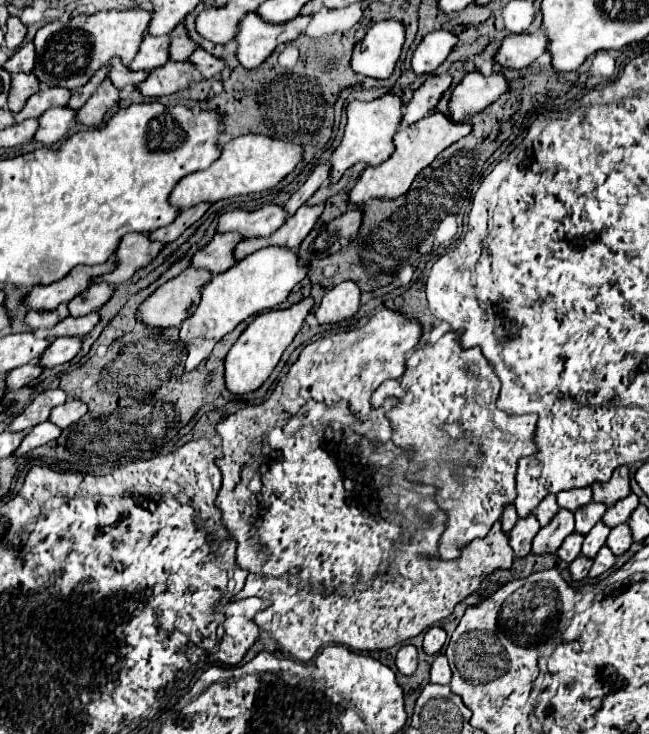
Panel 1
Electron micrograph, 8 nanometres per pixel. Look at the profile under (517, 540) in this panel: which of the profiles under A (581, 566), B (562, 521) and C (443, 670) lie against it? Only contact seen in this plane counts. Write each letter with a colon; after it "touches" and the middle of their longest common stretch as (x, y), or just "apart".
A: apart
B: touches (534, 537)
C: apart

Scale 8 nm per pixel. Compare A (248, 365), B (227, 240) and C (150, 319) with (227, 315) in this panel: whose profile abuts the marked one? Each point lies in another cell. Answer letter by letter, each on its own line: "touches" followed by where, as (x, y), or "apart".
A: touches (266, 310)
B: touches (223, 271)
C: touches (202, 287)

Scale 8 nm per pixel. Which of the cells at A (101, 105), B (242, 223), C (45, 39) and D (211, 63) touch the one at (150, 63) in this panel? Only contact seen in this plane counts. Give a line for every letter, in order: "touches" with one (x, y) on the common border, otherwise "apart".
A: apart
B: apart
C: touches (138, 49)
D: apart

